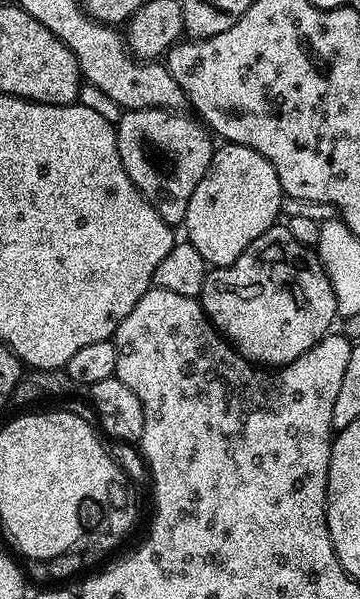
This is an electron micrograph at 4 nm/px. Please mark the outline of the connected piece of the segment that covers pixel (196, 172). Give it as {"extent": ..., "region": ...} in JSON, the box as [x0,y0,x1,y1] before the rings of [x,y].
{"extent":[115,108,215,228],"region":[[[155,108],[126,110],[121,115],[121,121],[115,126],[119,156],[123,160],[123,168],[127,168],[127,176],[131,176],[131,180],[137,185],[141,195],[152,204],[155,212],[159,212],[161,219],[174,228],[184,223],[191,192],[199,188],[199,180],[203,180],[203,176],[212,166],[215,157],[215,142],[210,131],[196,117],[186,114]]]}

